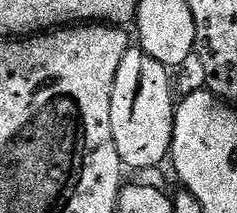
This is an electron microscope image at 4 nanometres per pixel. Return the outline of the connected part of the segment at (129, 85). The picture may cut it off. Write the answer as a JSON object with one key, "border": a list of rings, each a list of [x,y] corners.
{"border":[[[138,47],[128,49],[121,67],[117,67],[111,100],[113,143],[117,143],[117,155],[128,170],[155,169],[171,156],[177,101],[171,98],[171,77],[167,73],[168,66],[157,63]]]}

